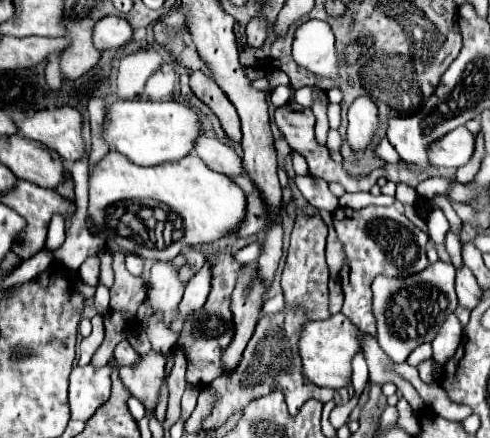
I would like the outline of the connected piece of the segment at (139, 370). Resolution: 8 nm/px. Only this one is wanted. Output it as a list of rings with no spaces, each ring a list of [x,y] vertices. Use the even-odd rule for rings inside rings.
[[[151,351],[143,355],[143,361],[135,367],[121,367],[119,379],[133,397],[141,399],[143,405],[153,411],[159,403],[161,387],[165,381],[165,357]]]

